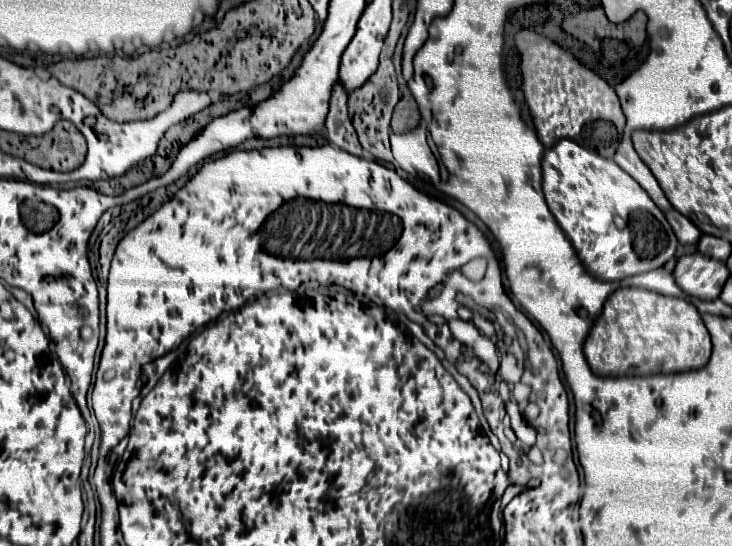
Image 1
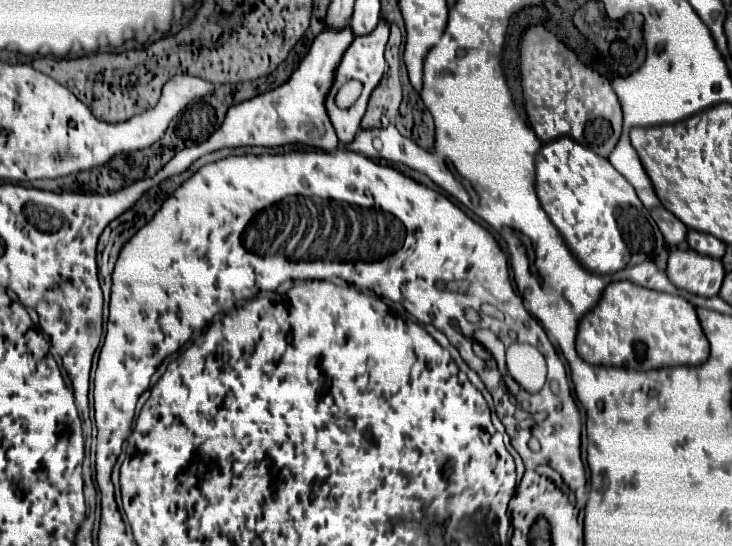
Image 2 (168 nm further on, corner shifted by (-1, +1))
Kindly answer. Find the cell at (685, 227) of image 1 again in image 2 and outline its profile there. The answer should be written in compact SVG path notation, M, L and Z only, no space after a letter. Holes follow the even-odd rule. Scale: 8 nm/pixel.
M655 208L655 210L651 210L651 218L661 228L661 234L663 234L667 246L677 246L677 244L685 242L687 226L681 220L677 220L671 212L667 212L665 208Z

